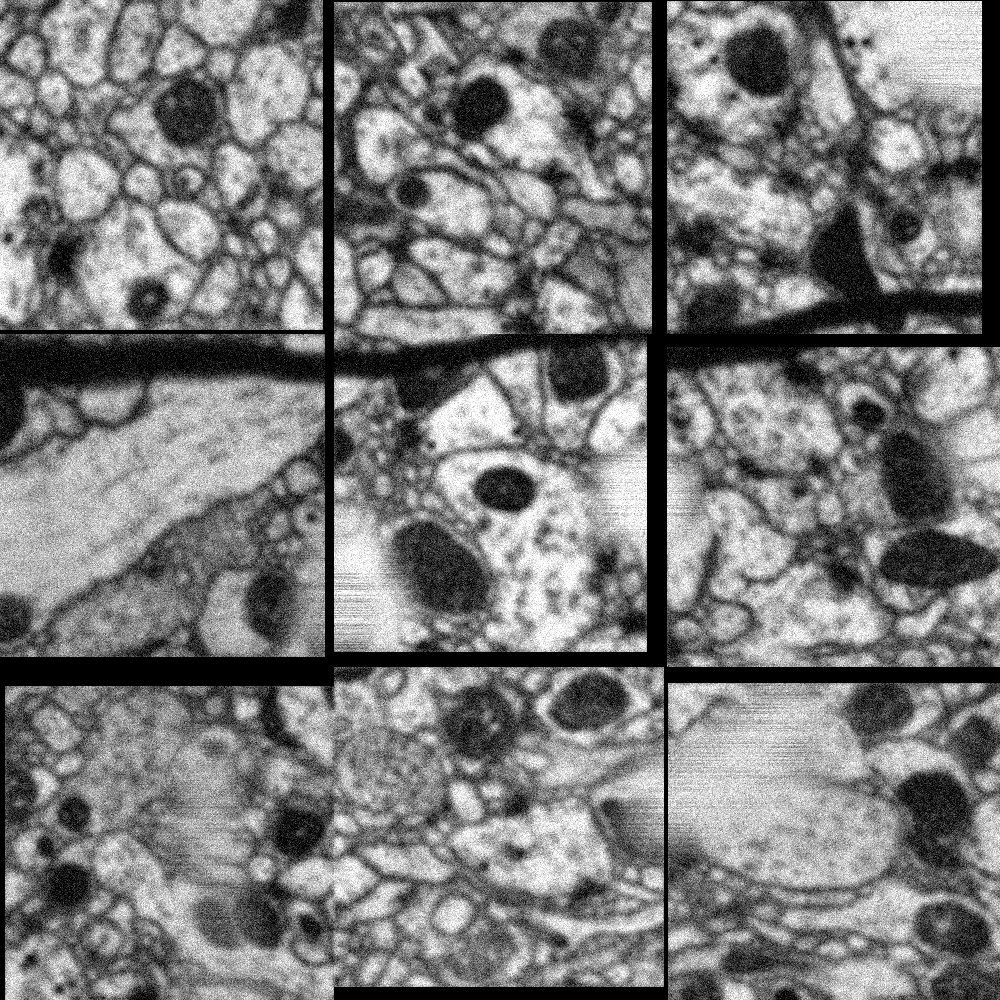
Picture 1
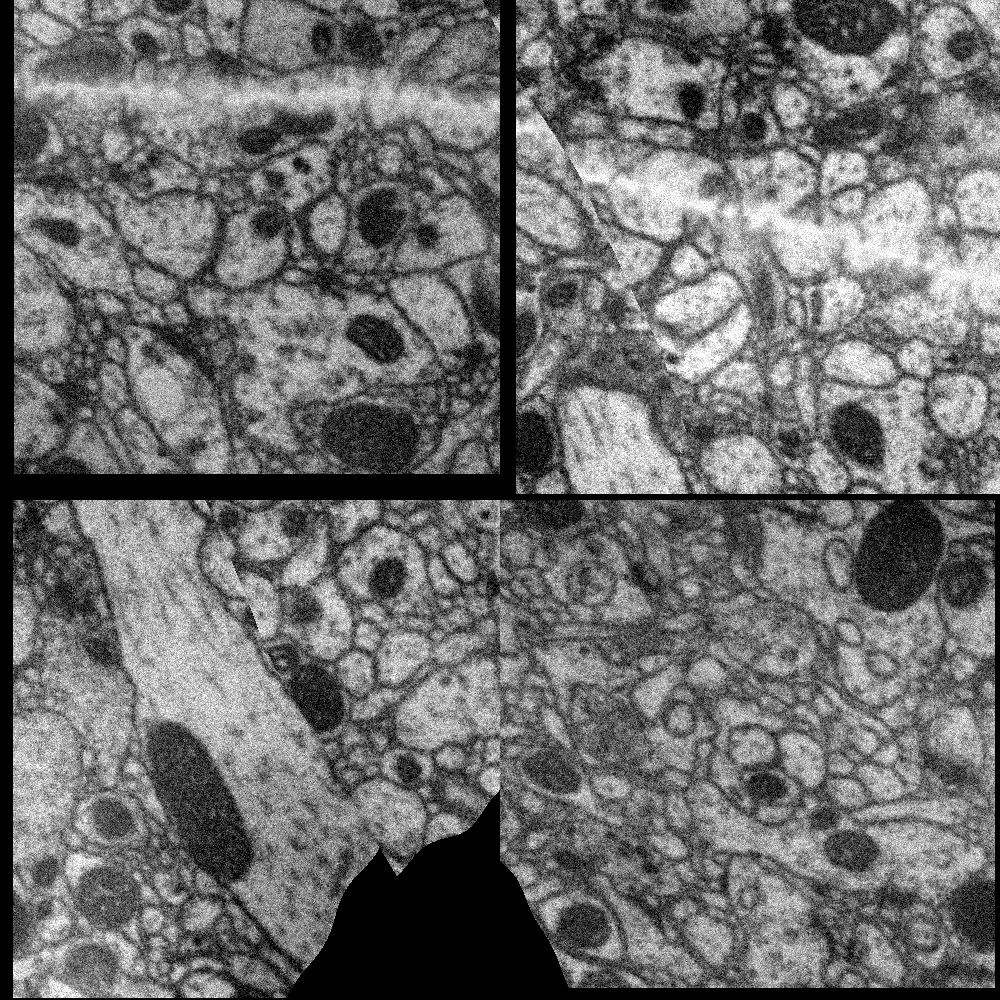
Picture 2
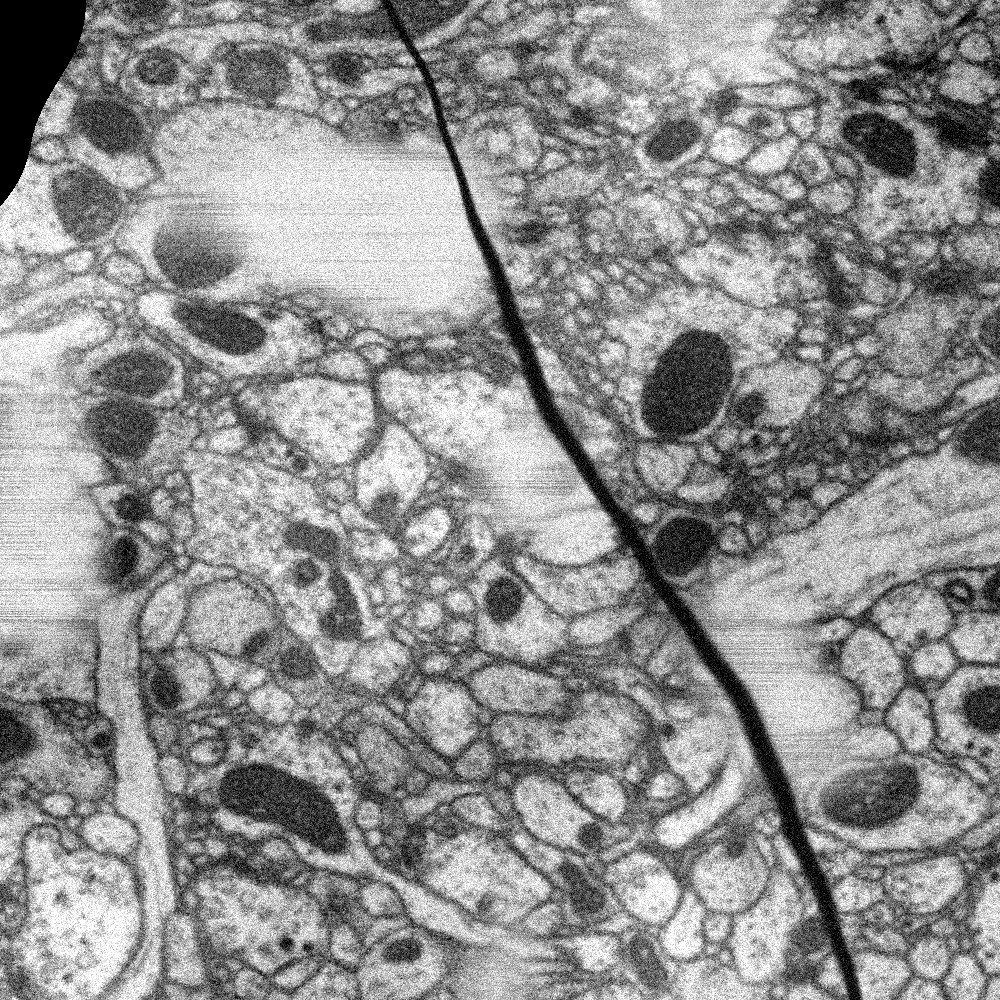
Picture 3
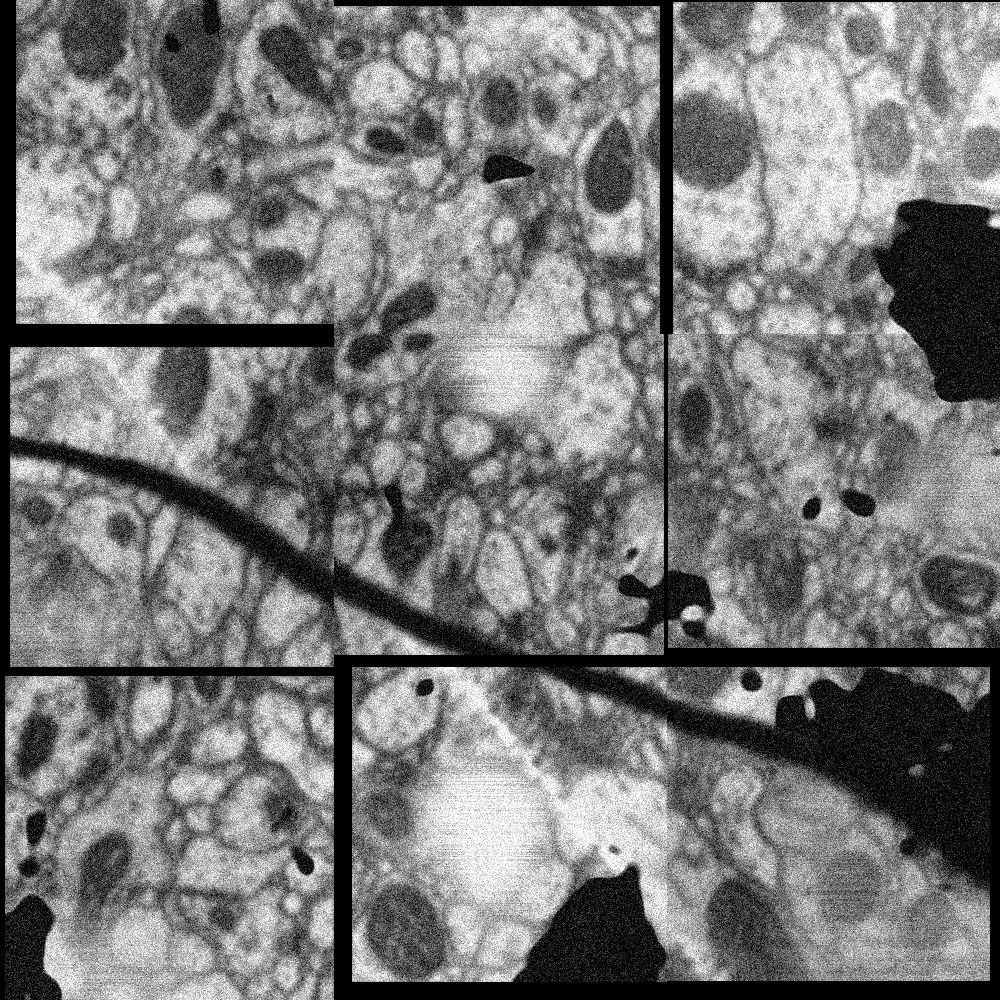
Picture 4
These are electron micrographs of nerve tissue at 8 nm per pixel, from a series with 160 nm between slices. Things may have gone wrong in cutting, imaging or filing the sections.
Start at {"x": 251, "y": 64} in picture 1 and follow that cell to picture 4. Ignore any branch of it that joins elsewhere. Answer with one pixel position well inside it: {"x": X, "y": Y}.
{"x": 206, "y": 865}

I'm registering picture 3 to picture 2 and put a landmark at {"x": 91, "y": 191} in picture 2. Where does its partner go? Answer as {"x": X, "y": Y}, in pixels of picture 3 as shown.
{"x": 235, "y": 384}

